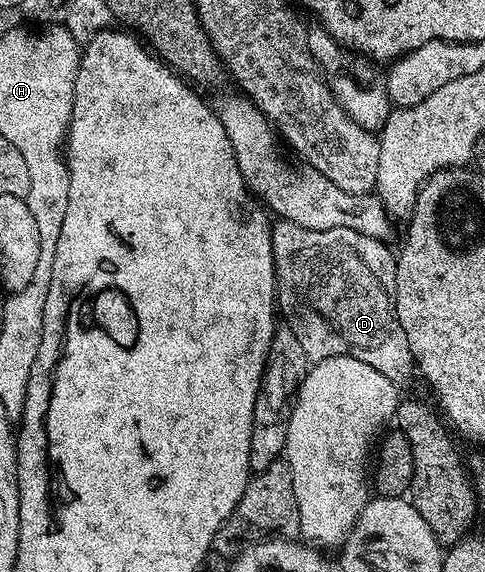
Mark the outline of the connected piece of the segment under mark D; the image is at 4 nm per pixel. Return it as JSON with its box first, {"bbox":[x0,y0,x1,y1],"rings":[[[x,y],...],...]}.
{"bbox":[271,220,415,387],"rings":[[[278,220],[273,225],[271,251],[275,263],[277,280],[277,308],[284,324],[295,331],[303,351],[310,362],[316,363],[332,357],[354,357],[363,359],[363,363],[375,367],[375,371],[387,375],[391,383],[398,387],[404,381],[415,377],[415,362],[407,335],[399,327],[399,315],[395,303],[395,271],[397,258],[394,250],[388,249],[385,241],[376,241],[373,237],[347,227],[330,229],[304,229],[290,221]]]}

